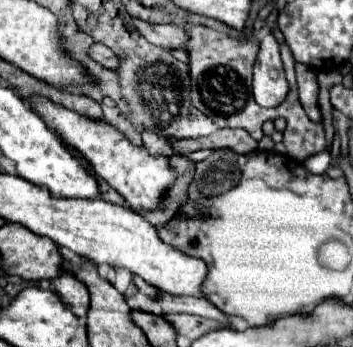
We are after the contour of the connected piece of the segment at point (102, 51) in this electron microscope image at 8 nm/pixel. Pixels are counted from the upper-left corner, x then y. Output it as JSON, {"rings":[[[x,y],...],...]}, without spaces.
{"rings":[[[92,44],[92,46],[88,48],[88,54],[90,54],[90,58],[92,58],[94,62],[98,62],[98,64],[104,66],[104,68],[110,68],[110,70],[116,70],[116,68],[118,68],[118,58],[116,58],[114,52],[112,52],[108,46],[104,46],[104,44]]]}

